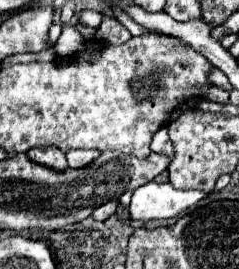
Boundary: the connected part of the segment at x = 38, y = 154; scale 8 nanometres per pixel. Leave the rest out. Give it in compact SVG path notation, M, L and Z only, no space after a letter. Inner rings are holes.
M33 147L27 151L27 157L41 163L41 165L47 165L47 167L53 167L53 169L67 169L67 159L65 159L65 153L57 147Z

